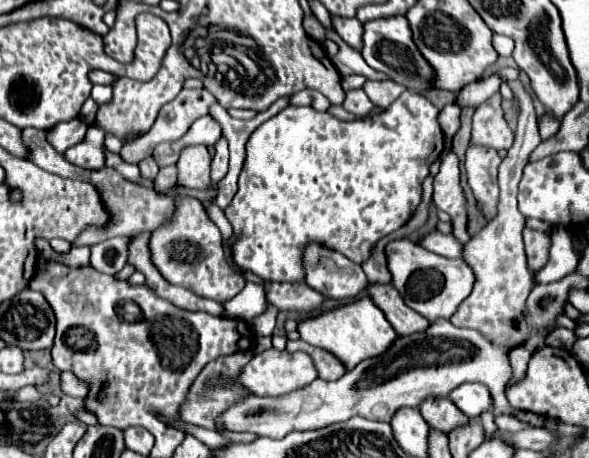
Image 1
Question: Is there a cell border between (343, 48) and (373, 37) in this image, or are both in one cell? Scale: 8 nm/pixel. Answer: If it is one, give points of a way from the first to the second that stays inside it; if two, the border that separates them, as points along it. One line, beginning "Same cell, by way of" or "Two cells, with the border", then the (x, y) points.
Two cells, with the border (361, 51), (362, 58), (364, 58), (366, 64), (374, 68), (374, 70), (387, 74), (389, 76), (389, 79)

